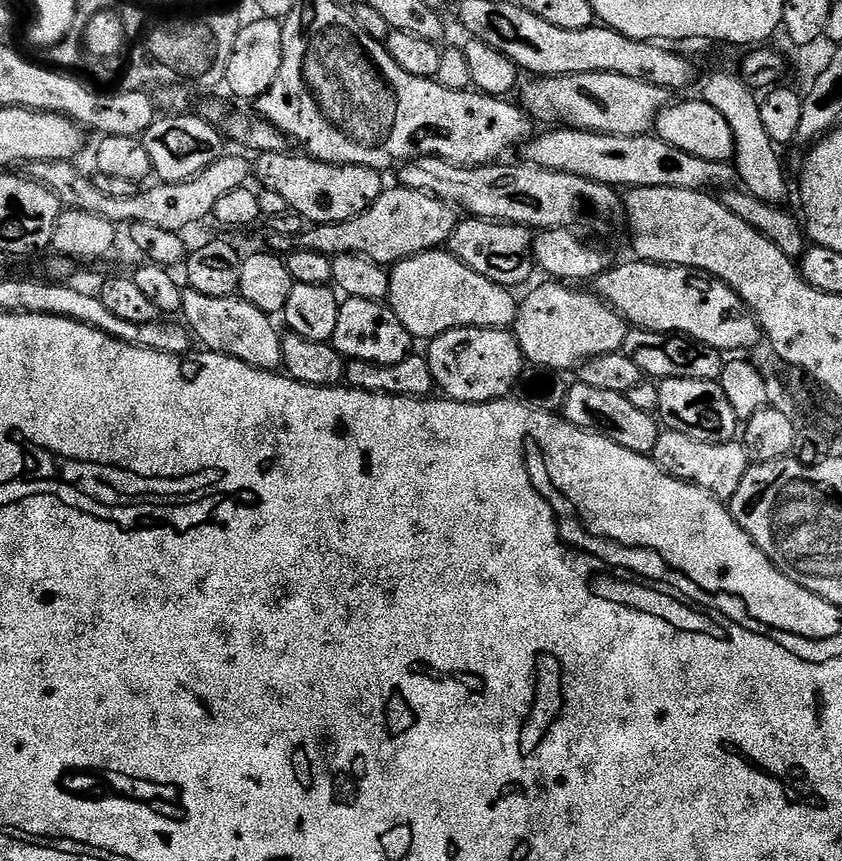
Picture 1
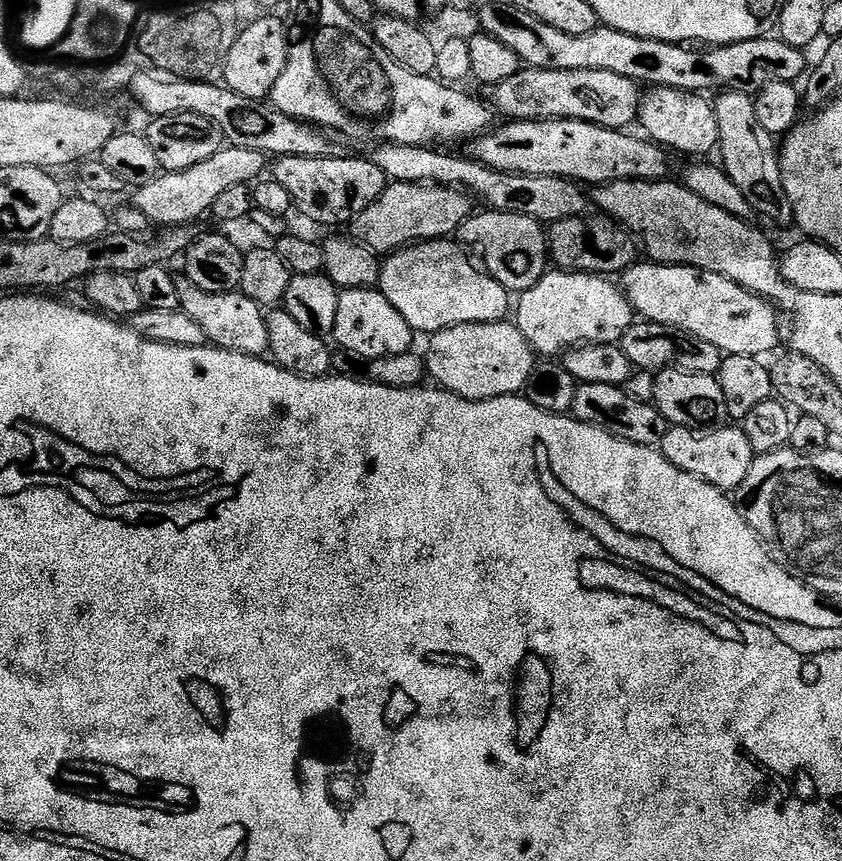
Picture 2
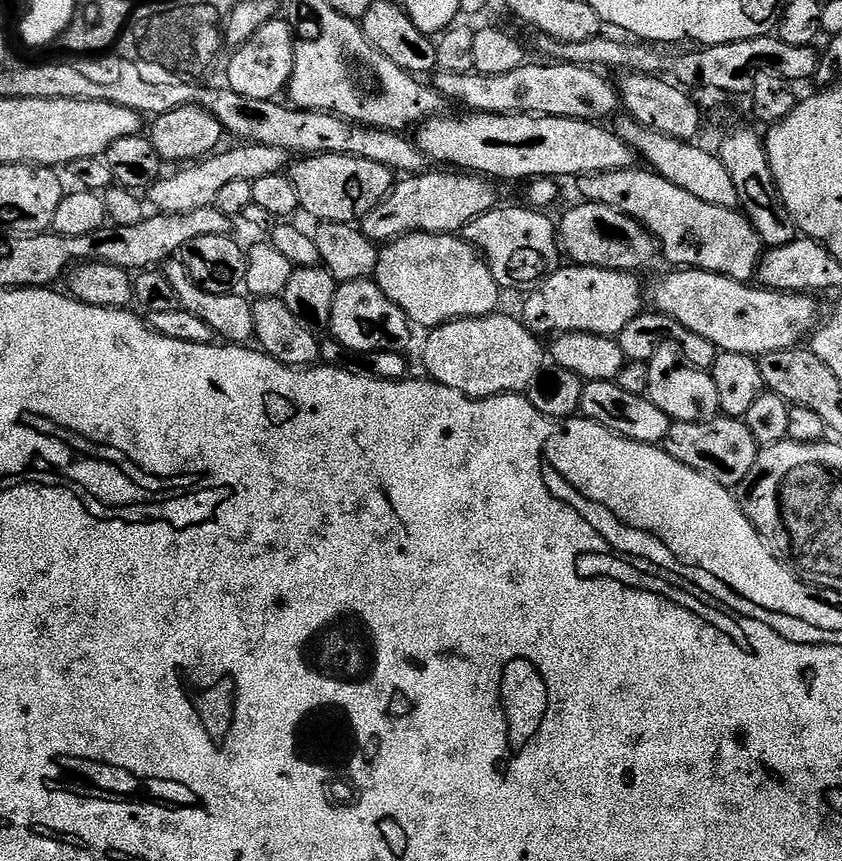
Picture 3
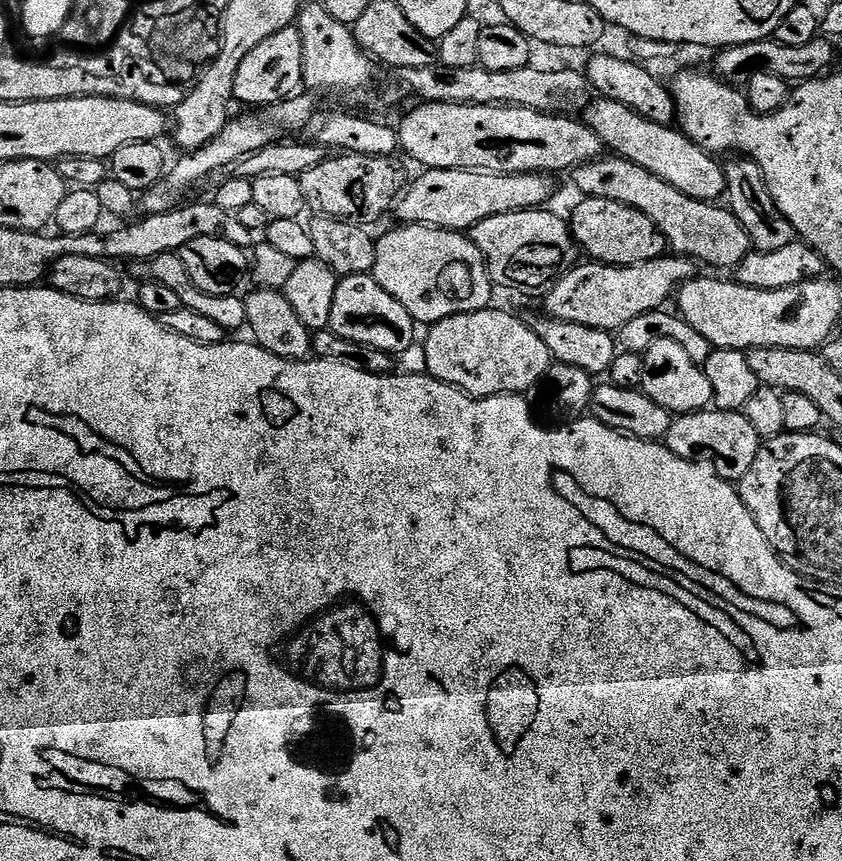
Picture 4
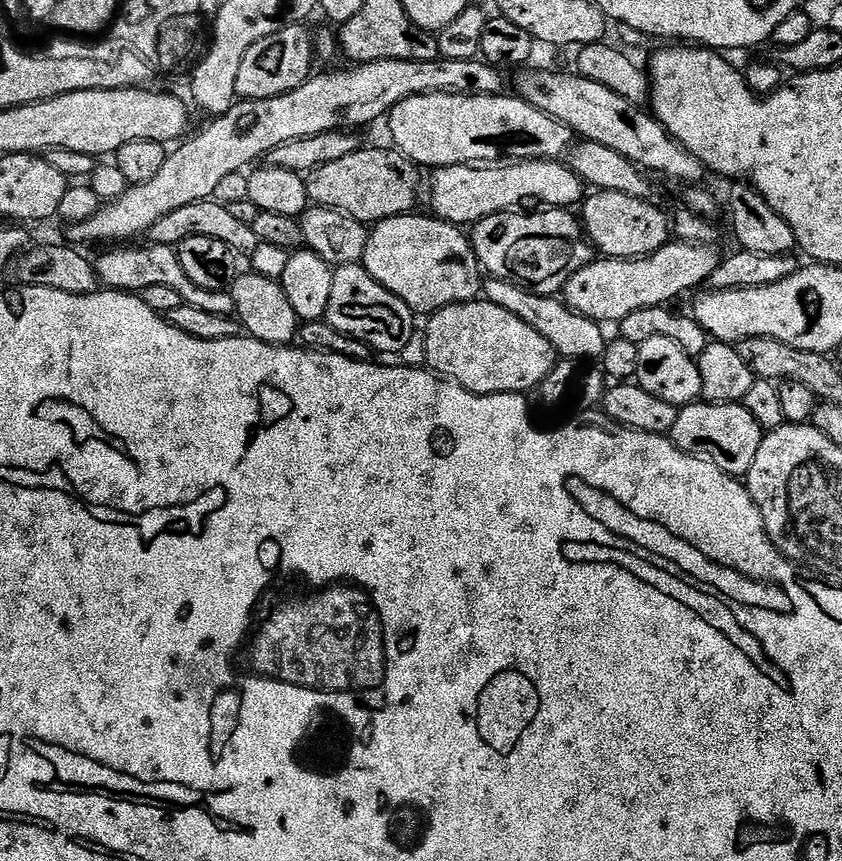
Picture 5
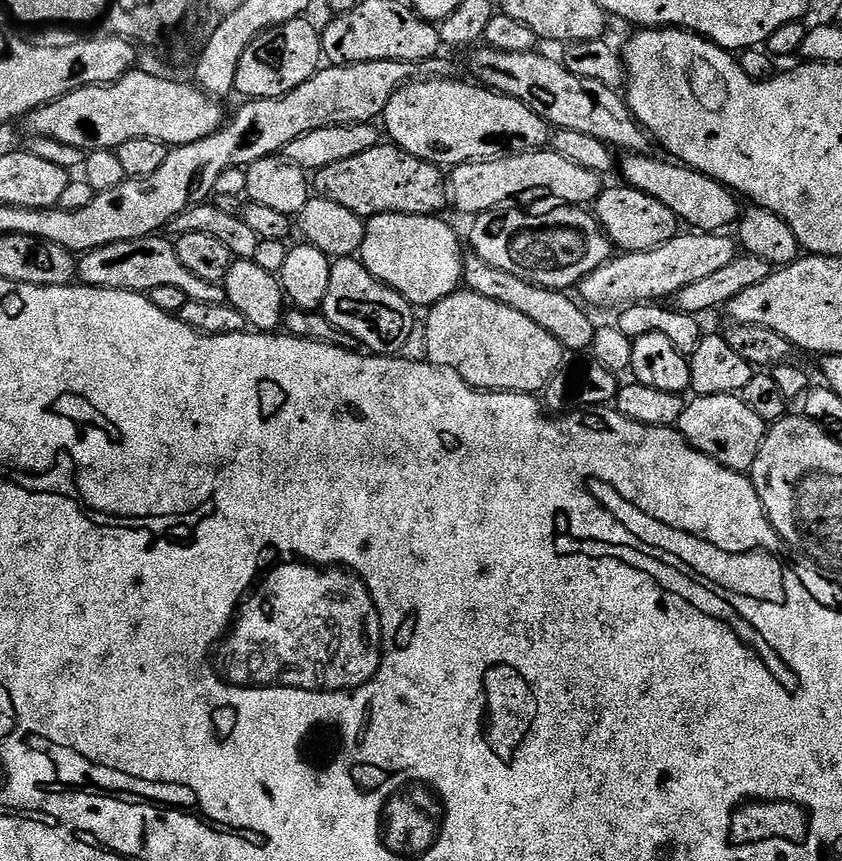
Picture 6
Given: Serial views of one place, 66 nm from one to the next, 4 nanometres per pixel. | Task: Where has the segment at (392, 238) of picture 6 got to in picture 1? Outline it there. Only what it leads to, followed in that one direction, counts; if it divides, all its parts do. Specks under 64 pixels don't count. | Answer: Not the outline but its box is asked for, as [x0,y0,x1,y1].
[387,250,520,341]

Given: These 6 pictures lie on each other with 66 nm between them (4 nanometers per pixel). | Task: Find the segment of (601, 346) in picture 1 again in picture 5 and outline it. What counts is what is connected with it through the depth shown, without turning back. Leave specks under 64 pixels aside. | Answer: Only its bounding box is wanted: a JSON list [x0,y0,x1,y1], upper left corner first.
[562,239,722,326]

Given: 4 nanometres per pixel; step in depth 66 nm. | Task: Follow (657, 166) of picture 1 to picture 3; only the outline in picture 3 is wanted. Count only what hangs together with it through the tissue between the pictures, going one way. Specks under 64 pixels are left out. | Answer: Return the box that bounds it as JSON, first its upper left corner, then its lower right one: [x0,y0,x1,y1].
[414,112,638,182]

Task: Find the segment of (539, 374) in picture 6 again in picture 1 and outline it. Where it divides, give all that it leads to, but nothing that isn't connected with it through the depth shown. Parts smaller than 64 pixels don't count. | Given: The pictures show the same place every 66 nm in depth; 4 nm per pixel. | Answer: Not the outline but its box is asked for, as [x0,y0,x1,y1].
[426,328,526,404]

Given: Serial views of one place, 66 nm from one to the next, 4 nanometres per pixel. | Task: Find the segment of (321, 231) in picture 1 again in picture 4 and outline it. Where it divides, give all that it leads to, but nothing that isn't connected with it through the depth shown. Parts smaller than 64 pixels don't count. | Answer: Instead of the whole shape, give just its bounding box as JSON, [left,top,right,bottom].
[394,168,552,233]

